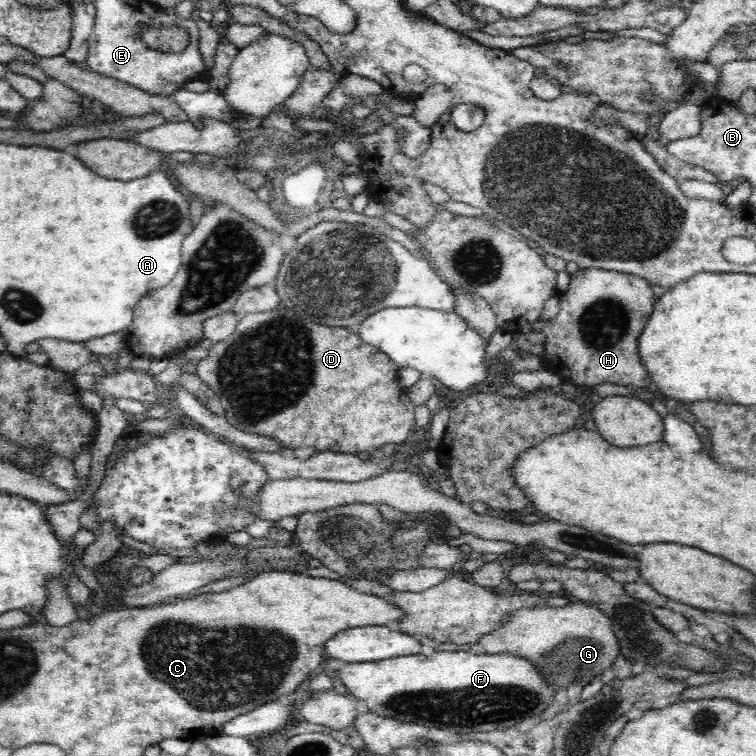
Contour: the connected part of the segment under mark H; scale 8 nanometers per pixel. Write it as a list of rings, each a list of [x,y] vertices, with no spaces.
[[[580,268],[574,274],[570,274],[570,279],[568,289],[557,293],[560,305],[558,315],[546,321],[541,330],[546,337],[542,353],[539,353],[544,368],[558,374],[564,382],[571,382],[578,386],[584,384],[596,386],[604,382],[630,386],[630,388],[650,386],[652,378],[642,366],[636,340],[648,324],[658,299],[652,291],[652,286],[640,276],[596,268]]]

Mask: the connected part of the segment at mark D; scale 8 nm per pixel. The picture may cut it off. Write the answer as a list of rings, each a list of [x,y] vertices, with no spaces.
[[[286,308],[270,310],[270,312],[256,312],[256,314],[246,314],[240,319],[236,331],[215,343],[208,352],[206,358],[194,361],[198,377],[217,395],[221,405],[224,407],[224,416],[228,422],[238,430],[249,435],[260,435],[274,439],[285,453],[293,454],[298,449],[312,449],[314,452],[332,451],[344,454],[356,455],[359,452],[373,452],[386,444],[402,444],[406,442],[408,435],[415,427],[414,419],[415,404],[410,401],[407,389],[402,389],[398,383],[399,369],[384,351],[376,346],[364,343],[360,336],[352,329],[343,327],[328,327],[324,324],[312,323],[296,312]]]

